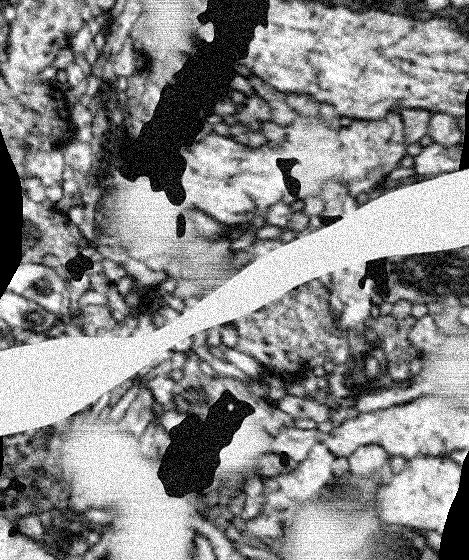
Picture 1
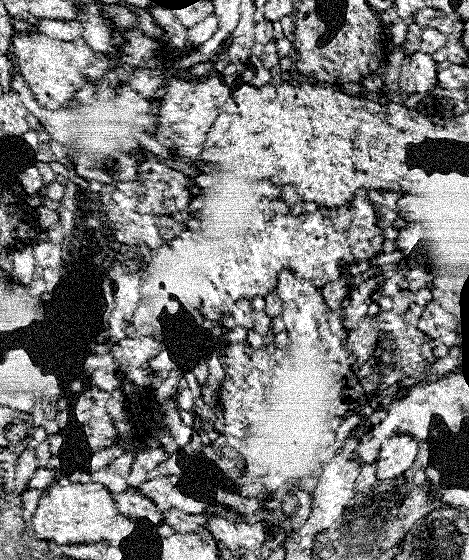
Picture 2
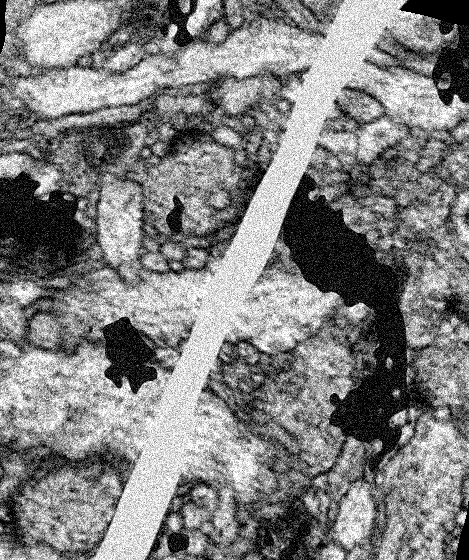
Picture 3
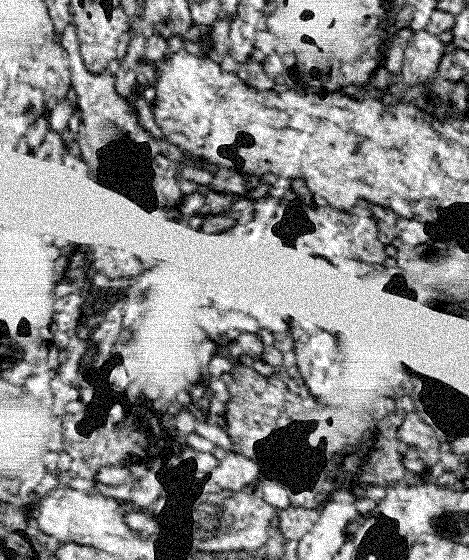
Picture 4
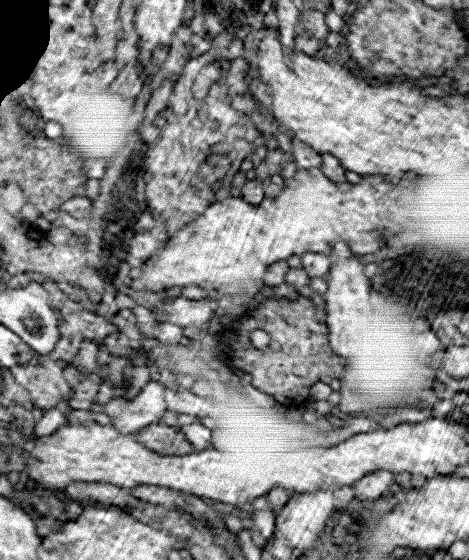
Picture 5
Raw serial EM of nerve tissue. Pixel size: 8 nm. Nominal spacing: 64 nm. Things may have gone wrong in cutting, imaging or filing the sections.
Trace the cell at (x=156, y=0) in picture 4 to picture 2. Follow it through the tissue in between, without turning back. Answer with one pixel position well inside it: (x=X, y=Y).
(x=142, y=49)

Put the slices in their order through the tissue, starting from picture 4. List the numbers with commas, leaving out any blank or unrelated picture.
4, 2, 1, 3, 5

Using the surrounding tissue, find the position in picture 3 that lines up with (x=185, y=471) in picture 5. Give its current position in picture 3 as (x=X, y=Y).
(x=306, y=52)

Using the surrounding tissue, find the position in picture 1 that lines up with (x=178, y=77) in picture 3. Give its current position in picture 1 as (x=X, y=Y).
(x=308, y=436)

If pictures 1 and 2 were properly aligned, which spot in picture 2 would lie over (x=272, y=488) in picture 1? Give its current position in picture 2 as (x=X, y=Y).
(x=291, y=537)

